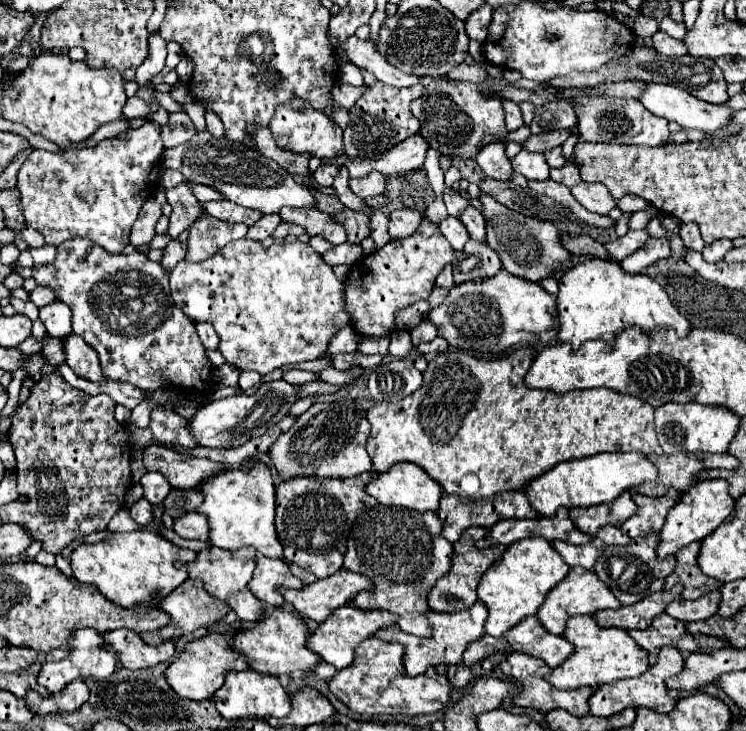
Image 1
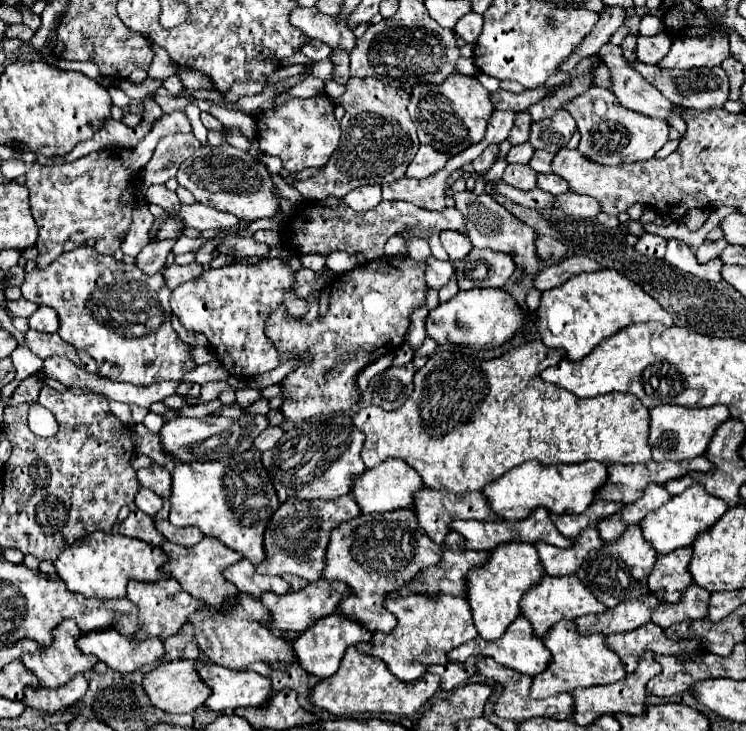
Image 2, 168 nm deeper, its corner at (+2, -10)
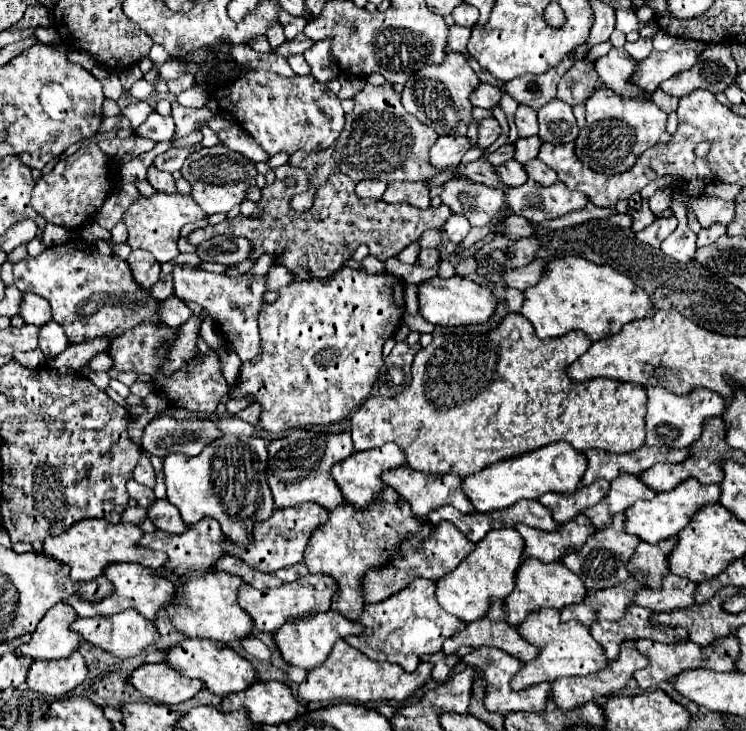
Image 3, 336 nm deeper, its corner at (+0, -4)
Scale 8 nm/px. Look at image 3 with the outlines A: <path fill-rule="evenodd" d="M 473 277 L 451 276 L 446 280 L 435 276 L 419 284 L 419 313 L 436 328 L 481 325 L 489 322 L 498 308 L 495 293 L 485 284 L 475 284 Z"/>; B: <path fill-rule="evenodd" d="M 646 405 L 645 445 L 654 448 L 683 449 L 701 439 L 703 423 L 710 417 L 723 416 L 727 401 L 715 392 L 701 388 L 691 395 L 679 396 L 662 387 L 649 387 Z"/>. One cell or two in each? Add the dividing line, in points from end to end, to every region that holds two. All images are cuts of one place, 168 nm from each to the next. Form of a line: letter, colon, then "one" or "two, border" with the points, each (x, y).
A: one
B: one

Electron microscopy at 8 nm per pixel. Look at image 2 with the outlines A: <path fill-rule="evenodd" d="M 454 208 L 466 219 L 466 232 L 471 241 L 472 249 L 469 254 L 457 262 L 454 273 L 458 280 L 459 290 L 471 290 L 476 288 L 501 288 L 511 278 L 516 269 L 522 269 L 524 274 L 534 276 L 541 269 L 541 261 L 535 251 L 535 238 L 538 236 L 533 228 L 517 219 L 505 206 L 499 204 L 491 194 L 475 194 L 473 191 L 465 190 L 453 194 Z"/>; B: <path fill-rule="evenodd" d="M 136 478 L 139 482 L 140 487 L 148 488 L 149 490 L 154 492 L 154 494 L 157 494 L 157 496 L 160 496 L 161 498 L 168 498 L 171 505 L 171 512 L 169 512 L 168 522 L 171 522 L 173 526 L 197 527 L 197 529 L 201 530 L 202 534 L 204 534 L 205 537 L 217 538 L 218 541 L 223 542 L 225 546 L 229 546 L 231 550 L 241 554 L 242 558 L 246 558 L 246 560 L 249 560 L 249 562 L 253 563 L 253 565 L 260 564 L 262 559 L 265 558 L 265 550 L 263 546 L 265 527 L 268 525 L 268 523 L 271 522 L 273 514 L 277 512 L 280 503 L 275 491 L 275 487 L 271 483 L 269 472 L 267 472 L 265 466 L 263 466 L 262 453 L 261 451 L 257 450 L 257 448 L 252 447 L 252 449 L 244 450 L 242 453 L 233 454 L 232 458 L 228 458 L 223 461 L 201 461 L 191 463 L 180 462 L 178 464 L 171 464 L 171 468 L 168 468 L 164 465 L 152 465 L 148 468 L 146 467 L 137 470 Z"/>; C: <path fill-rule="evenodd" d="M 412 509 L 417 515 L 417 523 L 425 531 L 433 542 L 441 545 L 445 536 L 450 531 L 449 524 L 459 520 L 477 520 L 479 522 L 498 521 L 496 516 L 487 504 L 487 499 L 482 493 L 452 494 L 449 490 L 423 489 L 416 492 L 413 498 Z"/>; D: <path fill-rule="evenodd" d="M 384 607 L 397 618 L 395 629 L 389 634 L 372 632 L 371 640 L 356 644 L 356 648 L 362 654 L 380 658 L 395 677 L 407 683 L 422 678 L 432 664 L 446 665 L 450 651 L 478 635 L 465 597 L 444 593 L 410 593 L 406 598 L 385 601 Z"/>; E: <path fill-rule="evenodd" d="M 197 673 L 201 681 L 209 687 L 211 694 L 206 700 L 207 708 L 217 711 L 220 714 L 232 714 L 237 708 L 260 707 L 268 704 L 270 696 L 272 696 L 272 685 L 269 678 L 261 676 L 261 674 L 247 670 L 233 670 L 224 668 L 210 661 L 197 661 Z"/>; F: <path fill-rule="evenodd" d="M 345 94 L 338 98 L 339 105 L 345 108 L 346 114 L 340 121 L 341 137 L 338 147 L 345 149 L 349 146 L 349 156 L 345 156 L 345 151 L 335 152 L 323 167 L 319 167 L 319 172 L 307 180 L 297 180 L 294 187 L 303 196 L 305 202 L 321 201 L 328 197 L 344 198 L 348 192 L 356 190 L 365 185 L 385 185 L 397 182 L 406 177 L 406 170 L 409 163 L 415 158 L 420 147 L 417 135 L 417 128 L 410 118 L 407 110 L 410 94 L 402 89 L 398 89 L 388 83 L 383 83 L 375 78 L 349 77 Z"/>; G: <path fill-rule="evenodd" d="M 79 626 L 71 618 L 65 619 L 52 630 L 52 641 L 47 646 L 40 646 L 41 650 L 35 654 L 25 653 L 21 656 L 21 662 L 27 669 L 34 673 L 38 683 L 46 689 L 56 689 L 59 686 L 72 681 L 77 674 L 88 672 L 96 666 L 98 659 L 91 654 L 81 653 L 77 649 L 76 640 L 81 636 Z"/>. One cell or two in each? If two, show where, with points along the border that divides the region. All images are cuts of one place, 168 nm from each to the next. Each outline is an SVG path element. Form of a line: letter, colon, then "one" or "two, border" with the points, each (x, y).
A: two, border (472, 247), (485, 246), (495, 251), (508, 253), (513, 258), (514, 264), (517, 267)
B: two, border (171, 468), (171, 485), (168, 499)
C: one
D: one
E: one
F: one
G: one

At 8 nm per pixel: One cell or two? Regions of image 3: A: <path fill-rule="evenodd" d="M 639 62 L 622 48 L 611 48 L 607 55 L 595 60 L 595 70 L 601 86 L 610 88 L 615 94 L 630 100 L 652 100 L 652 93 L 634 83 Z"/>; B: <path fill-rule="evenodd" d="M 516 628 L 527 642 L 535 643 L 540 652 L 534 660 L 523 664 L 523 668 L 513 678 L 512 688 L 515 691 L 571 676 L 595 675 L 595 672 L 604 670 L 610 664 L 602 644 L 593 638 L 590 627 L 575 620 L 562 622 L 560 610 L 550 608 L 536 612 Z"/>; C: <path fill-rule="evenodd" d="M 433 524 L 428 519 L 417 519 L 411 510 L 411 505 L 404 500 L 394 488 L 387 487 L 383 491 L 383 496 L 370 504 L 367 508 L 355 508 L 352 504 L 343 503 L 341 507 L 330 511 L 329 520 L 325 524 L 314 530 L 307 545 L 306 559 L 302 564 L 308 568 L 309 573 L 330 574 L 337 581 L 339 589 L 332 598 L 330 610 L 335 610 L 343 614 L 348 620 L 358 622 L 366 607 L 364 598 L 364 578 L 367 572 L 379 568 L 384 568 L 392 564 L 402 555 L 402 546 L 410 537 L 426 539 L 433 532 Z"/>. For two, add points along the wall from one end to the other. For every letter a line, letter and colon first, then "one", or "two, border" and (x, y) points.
A: one
B: one
C: one

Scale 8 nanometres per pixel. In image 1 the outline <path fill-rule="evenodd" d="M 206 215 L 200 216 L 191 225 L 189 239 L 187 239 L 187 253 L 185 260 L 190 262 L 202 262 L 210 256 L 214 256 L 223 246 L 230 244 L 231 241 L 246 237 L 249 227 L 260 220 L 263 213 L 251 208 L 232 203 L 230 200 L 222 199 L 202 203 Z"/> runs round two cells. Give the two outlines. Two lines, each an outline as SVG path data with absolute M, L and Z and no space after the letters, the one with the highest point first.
M222 199L202 203L206 215L216 219L227 221L228 223L243 223L246 226L253 226L260 220L263 213L251 208L232 203L230 200Z
M210 215L200 216L191 225L187 239L185 260L202 262L214 256L231 241L246 237L249 226L243 223L228 223Z

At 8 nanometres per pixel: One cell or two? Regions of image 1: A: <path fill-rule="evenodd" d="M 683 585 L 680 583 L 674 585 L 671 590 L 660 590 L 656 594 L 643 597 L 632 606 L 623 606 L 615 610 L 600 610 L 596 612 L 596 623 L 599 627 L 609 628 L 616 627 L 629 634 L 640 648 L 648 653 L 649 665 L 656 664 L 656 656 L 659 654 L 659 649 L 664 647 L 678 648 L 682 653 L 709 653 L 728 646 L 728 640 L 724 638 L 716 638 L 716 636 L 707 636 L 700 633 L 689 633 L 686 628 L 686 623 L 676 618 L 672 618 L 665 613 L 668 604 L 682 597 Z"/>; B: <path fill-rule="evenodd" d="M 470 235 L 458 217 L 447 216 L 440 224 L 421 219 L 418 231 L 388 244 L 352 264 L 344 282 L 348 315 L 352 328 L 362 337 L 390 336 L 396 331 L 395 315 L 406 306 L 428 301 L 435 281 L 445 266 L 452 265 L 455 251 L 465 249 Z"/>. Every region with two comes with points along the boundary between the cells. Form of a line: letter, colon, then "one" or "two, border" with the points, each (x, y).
A: two, border (664, 613), (659, 613), (648, 627), (644, 629), (631, 629), (629, 631)
B: two, border (438, 226), (440, 233), (455, 250)

